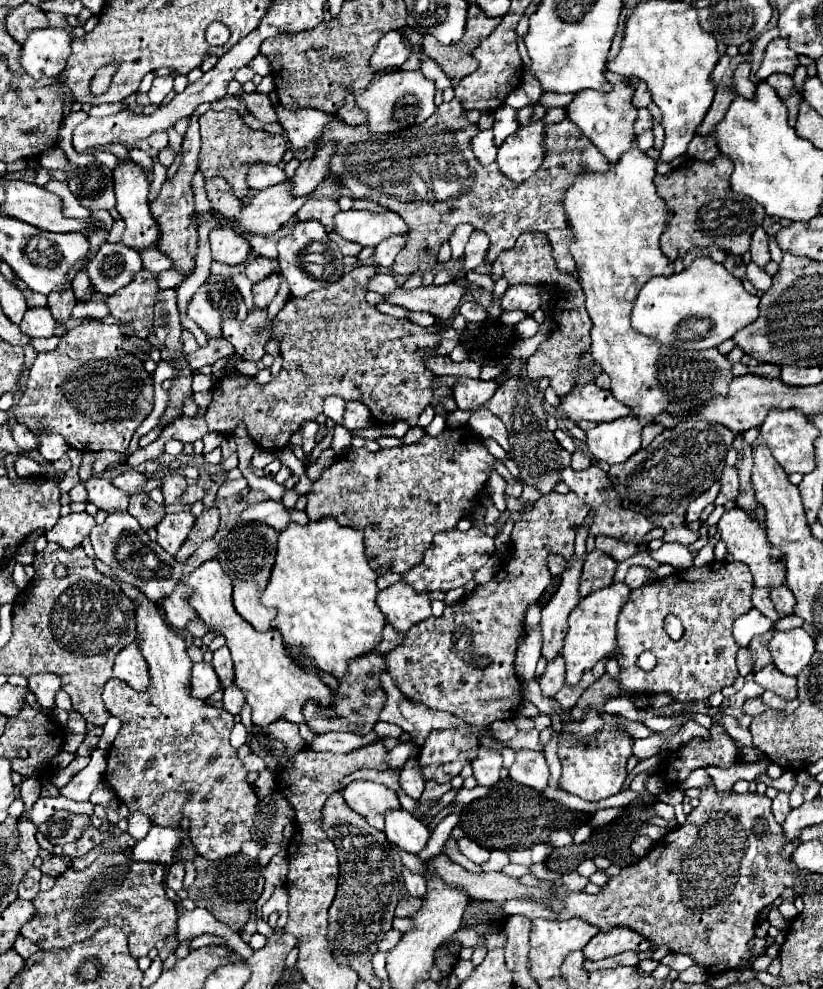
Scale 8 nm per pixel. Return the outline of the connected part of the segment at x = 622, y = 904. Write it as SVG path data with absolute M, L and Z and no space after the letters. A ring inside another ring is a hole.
M706 785L700 789L700 805L686 817L686 823L668 831L660 841L656 841L652 851L640 863L624 867L620 875L610 877L598 895L566 893L562 887L556 887L552 889L552 899L564 903L560 911L554 911L546 901L534 899L510 899L504 901L500 909L506 915L524 915L530 921L566 921L580 917L600 931L628 927L648 939L654 951L666 945L674 953L690 955L696 965L708 969L710 973L742 969L752 959L748 943L754 939L754 927L760 911L770 905L784 887L792 887L792 877L796 873L792 861L780 857L786 841L782 835L782 825L772 817L770 803L772 801L766 795L736 791L722 795L714 789L714 785Z

